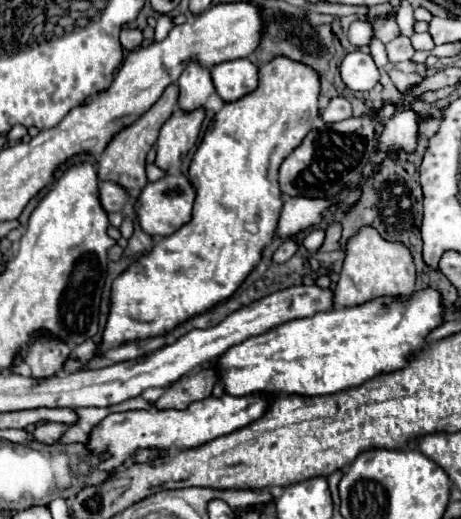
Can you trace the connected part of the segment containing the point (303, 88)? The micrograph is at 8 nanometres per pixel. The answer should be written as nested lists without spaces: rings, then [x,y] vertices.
[[[278,55],[258,67],[256,91],[240,97],[238,101],[226,103],[216,113],[190,163],[190,181],[196,189],[192,221],[178,229],[174,235],[164,237],[158,245],[154,245],[150,253],[142,255],[114,281],[110,317],[102,335],[100,351],[108,351],[126,341],[162,335],[174,329],[178,323],[204,313],[216,303],[228,299],[241,286],[246,275],[258,265],[262,249],[274,237],[282,209],[278,167],[312,129],[312,121],[318,117],[318,95],[318,73],[304,63]]]

